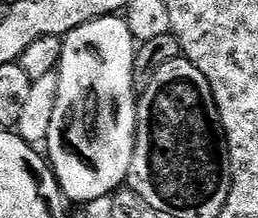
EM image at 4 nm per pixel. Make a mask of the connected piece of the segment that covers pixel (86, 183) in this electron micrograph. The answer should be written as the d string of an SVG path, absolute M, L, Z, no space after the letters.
M113 16L90 20L90 24L82 24L82 28L74 28L74 32L64 35L62 44L62 60L56 69L56 103L54 104L54 116L50 116L50 128L46 135L46 157L52 171L56 173L56 179L60 185L65 199L72 202L96 202L99 198L107 199L115 195L127 183L130 172L130 160L134 156L136 147L136 103L138 101L138 87L134 84L134 56L138 45L136 38L130 32L127 21L123 17Z

